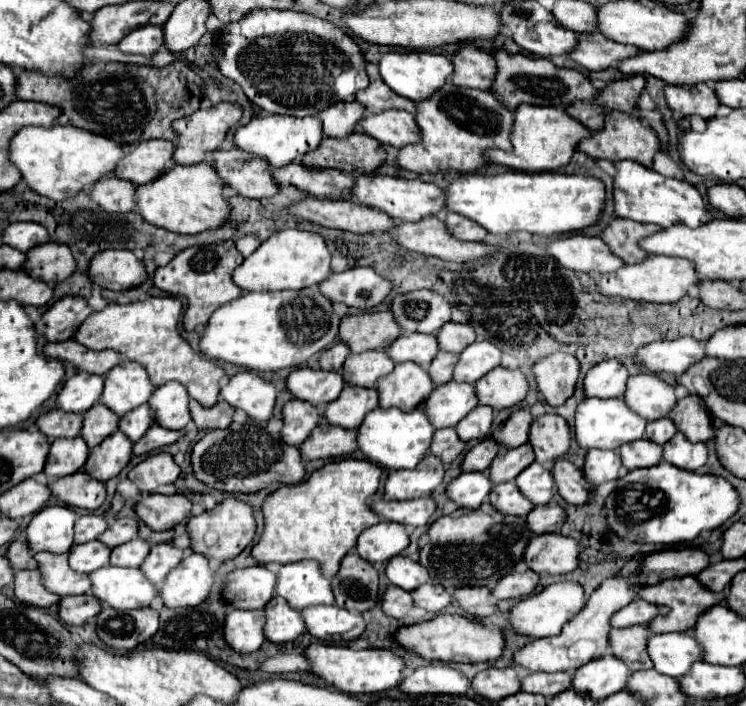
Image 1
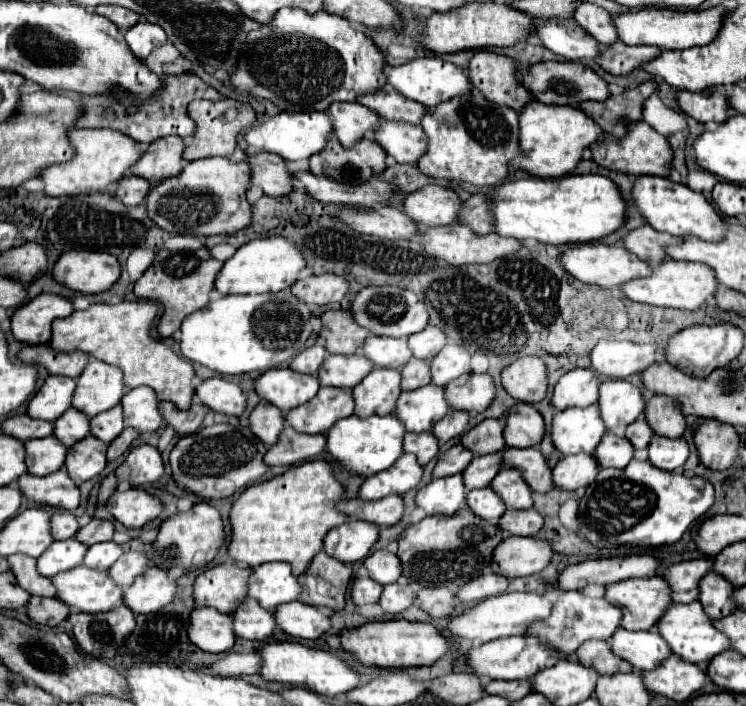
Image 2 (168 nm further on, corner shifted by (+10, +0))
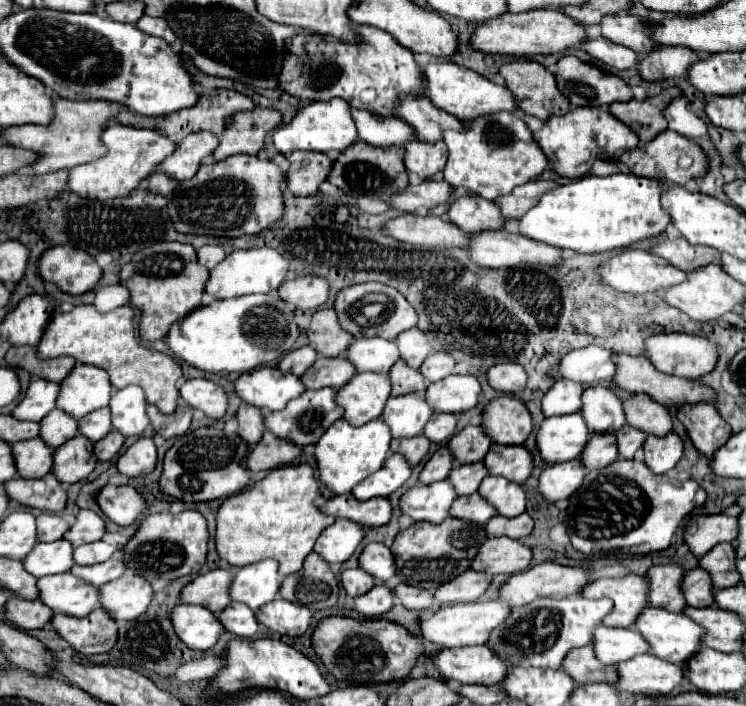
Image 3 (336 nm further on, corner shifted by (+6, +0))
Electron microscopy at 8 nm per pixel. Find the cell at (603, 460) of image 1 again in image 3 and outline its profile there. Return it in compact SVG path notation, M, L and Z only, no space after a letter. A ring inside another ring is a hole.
M579 459L565 461L565 463L555 463L543 469L539 475L539 493L545 501L559 501L567 499L581 487L581 479L585 477L587 469L581 465Z

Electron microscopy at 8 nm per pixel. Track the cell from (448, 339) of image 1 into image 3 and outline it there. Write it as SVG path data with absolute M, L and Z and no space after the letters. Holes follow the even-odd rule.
M417 327L403 331L397 337L397 347L399 347L401 359L405 359L405 363L409 363L409 367L413 367L413 369L421 367L423 359L431 353L431 347L429 347L429 341L425 339L425 333L419 331Z

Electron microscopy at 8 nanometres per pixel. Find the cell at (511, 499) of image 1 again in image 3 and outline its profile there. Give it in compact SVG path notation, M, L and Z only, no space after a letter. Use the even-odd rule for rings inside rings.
M477 493L469 497L457 497L449 509L449 517L461 519L461 521L471 521L471 523L487 523L489 517L493 515L493 507L485 503L485 499L477 497Z

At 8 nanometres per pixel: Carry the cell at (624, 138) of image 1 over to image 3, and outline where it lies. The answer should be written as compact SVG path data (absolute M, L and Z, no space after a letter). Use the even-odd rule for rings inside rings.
M663 131L659 133L653 141L649 141L643 149L633 149L627 151L619 157L619 161L623 161L631 173L639 175L639 177L649 177L649 179L659 179L659 181L673 181L677 185L685 185L691 179L697 179L701 175L705 175L707 171L707 155L705 151L693 143L691 139L679 135L677 131Z

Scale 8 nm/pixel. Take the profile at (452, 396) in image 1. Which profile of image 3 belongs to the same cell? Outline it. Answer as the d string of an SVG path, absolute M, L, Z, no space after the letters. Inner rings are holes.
M403 395L387 399L381 419L391 429L395 439L403 439L421 435L431 413L433 411L421 395Z

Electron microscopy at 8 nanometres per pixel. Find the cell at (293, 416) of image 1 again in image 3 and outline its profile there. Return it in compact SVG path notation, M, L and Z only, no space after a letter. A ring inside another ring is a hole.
M241 403L237 413L235 413L235 419L239 423L237 427L237 435L247 441L249 445L255 445L261 435L265 433L265 425L263 425L263 413L257 411L257 407L249 407L247 403Z

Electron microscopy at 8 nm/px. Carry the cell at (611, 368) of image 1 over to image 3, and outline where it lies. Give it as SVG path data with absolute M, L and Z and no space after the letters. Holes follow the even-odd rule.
M567 379L555 381L553 387L541 399L541 411L545 417L553 415L569 415L577 413L581 407L581 383L573 383Z

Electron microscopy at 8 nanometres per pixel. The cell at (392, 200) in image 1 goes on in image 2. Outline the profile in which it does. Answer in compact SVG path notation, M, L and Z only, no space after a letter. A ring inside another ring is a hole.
M425 185L421 189L417 189L415 193L409 193L407 199L403 201L403 213L413 219L421 229L425 227L437 227L437 225L445 225L445 223L453 223L453 215L457 215L457 203L459 197L455 191L441 187L441 185Z

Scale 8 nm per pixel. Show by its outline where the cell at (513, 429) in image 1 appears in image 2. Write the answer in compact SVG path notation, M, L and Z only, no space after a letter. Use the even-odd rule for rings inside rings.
M485 419L477 427L467 431L467 435L461 437L461 443L475 455L497 453L507 447L503 439L503 429L505 425L501 419Z

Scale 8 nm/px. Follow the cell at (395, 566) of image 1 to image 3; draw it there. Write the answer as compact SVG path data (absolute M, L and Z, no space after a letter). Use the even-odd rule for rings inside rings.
M367 543L359 555L359 567L371 577L387 581L395 575L395 559L385 543Z

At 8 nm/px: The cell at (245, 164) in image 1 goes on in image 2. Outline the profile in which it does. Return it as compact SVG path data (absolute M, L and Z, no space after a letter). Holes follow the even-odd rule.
M253 153L247 159L251 167L251 185L261 187L269 197L283 197L291 191L291 173L285 161L273 153Z

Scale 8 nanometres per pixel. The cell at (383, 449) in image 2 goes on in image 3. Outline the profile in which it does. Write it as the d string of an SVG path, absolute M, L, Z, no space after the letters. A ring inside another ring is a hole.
M337 419L337 423L333 423L315 443L319 481L333 493L349 493L361 479L365 479L365 475L381 469L383 461L389 455L389 441L389 427L385 427L381 419L369 421L361 427L351 427L345 419Z

